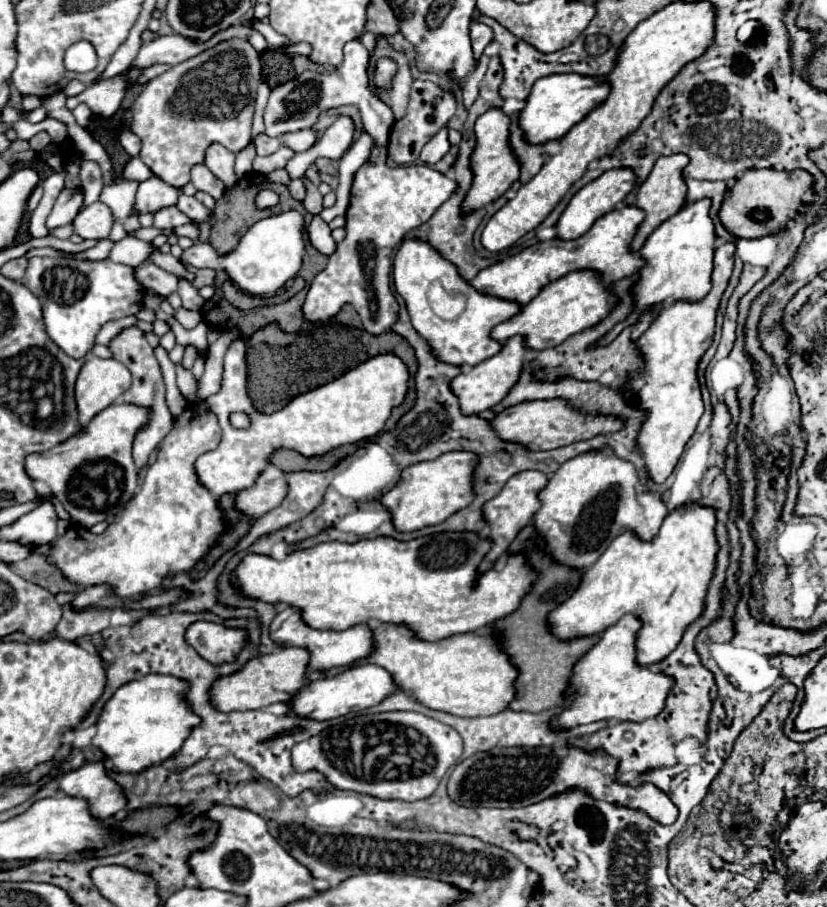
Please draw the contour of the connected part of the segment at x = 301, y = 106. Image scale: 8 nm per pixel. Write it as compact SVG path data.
M350 41L344 47L344 61L336 71L318 73L318 71L304 71L294 81L278 85L270 91L270 99L264 111L266 133L270 137L282 137L284 133L298 131L312 127L318 115L330 107L340 107L344 103L352 103L360 109L366 131L374 137L374 143L388 143L390 127L394 123L392 109L374 93L370 85L370 55L360 41Z

